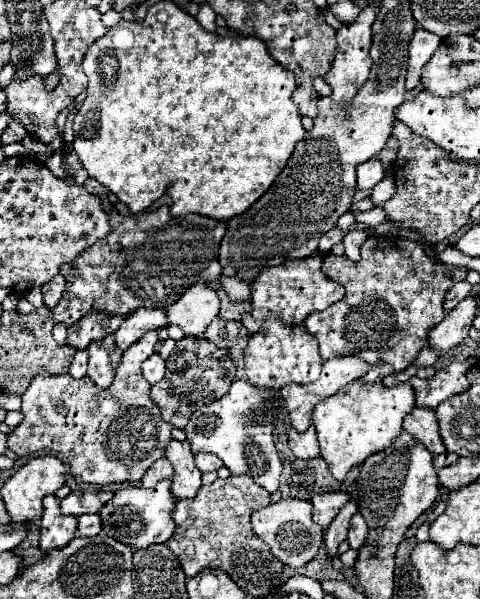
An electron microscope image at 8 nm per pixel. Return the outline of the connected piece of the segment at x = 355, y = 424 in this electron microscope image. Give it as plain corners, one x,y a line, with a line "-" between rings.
355,379
341,387
333,397
327,397
313,411
313,425
317,429
321,457
325,459
329,473
343,481
347,471
361,465
369,455
391,447
401,433
405,415
415,407
415,391
409,383
385,387
383,383
365,383

